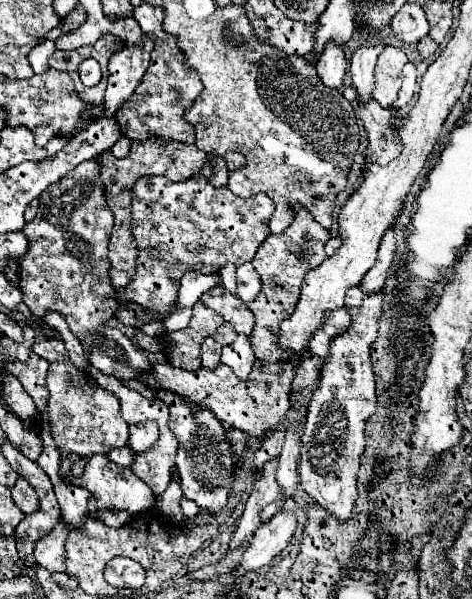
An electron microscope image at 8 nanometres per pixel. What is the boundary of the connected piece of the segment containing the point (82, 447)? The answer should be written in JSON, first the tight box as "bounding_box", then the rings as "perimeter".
{"bounding_box":[32,339,128,457],"perimeter":[[[44,339],[38,341],[32,351],[44,359],[48,359],[50,369],[46,375],[50,399],[48,399],[48,417],[52,427],[52,437],[56,439],[62,457],[76,453],[80,457],[90,457],[94,453],[108,455],[116,447],[128,445],[128,423],[120,415],[118,397],[94,383],[94,379],[86,371],[78,371],[64,347],[64,341]]]}

